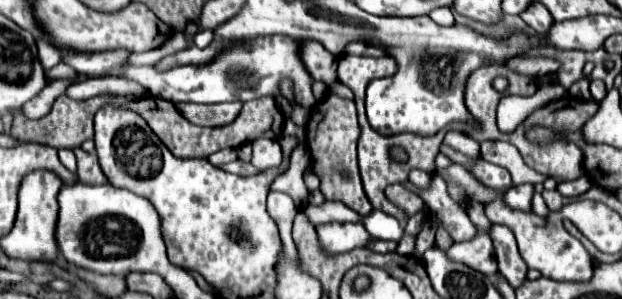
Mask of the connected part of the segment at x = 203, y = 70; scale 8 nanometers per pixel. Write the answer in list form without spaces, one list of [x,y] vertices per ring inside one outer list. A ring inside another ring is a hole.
[[[260,36],[254,38],[250,42],[236,42],[236,46],[232,46],[232,50],[224,50],[224,54],[220,54],[220,58],[216,58],[216,62],[212,62],[212,66],[178,66],[172,68],[168,72],[158,72],[152,66],[124,66],[128,52],[126,50],[114,50],[114,52],[98,52],[98,54],[76,54],[76,52],[62,52],[62,60],[66,64],[70,64],[76,72],[84,72],[92,78],[98,76],[124,76],[130,80],[140,82],[144,88],[150,90],[152,96],[170,100],[170,102],[198,102],[198,104],[218,104],[218,102],[248,102],[248,100],[256,100],[262,96],[278,96],[280,94],[280,82],[284,78],[288,78],[292,82],[292,94],[296,104],[304,106],[304,108],[312,108],[316,104],[316,98],[312,94],[312,76],[308,76],[308,70],[304,66],[304,62],[300,62],[300,42],[292,40],[288,36]]]

